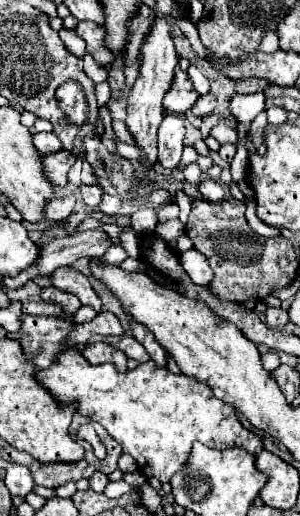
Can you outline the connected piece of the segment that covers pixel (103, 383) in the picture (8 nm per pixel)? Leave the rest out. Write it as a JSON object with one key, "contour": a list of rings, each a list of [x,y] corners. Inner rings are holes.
{"contour":[[[63,352],[63,356],[59,356],[59,360],[51,364],[51,368],[35,370],[35,376],[41,386],[47,386],[47,390],[53,394],[53,398],[61,406],[77,404],[79,414],[99,422],[121,444],[123,452],[135,458],[141,472],[147,478],[157,478],[159,482],[169,482],[173,474],[185,466],[195,440],[213,448],[239,446],[251,454],[263,448],[261,438],[245,430],[243,424],[237,420],[235,408],[215,398],[213,392],[205,384],[199,384],[197,380],[185,374],[171,374],[167,368],[159,368],[157,364],[151,364],[151,360],[145,364],[139,364],[135,370],[121,374],[117,372],[113,364],[93,366],[93,364],[87,364],[87,360],[79,352]]]}

